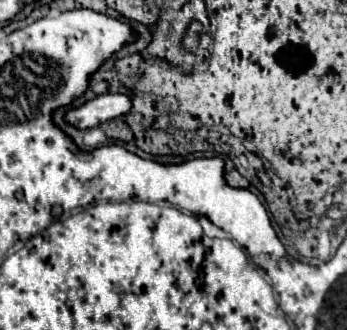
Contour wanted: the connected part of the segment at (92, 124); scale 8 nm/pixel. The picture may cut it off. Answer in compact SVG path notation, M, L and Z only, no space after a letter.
M102 94L86 102L80 108L74 108L66 114L66 122L80 130L96 128L102 122L128 114L132 108L132 98L126 94Z

